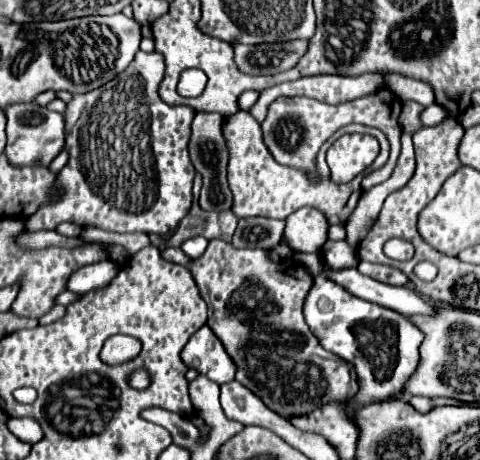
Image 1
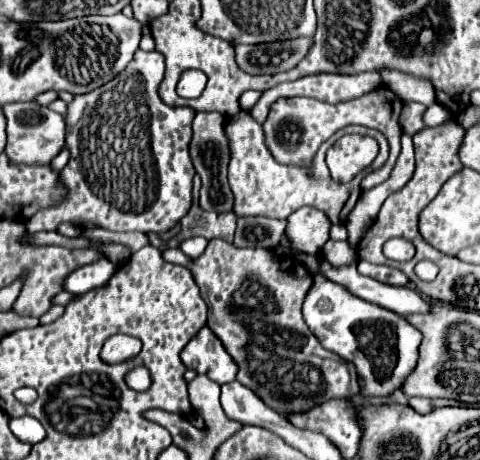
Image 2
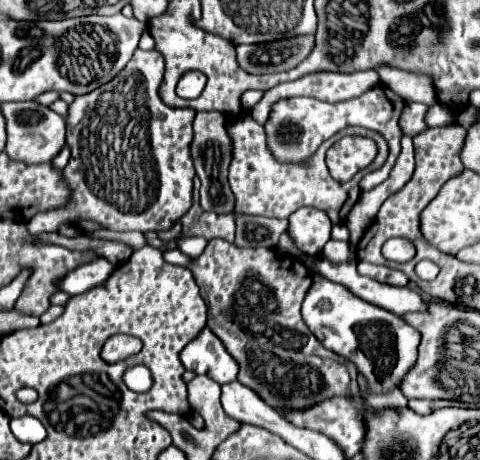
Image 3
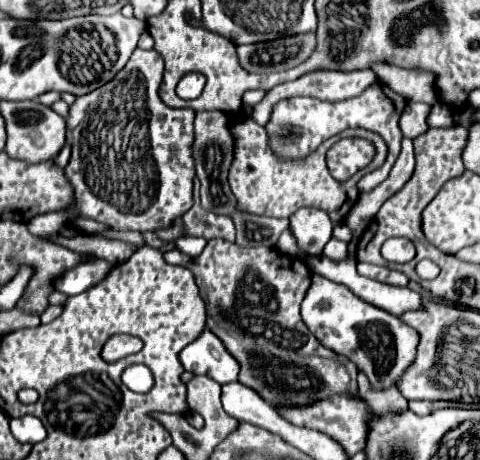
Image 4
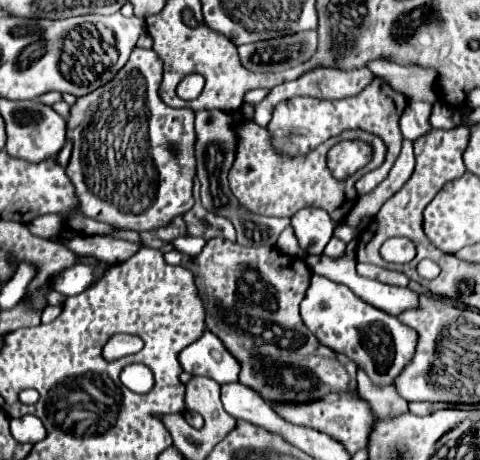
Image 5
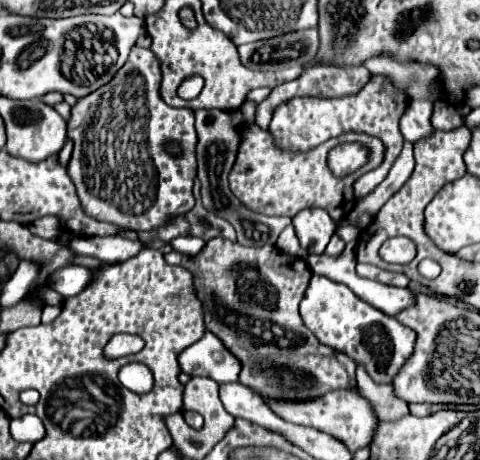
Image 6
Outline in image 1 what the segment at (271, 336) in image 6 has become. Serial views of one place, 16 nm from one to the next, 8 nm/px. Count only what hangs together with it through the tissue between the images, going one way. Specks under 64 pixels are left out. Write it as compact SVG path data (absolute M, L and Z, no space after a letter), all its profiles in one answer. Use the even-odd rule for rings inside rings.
M212 240L208 250L198 260L188 260L188 256L180 248L162 250L164 260L182 264L192 272L192 278L198 284L200 296L208 302L208 326L224 344L228 356L236 364L236 380L252 390L270 410L278 412L286 420L292 416L306 416L312 408L330 404L330 402L346 402L354 397L358 390L358 378L354 366L326 350L322 350L316 336L306 326L302 308L304 296L308 296L308 288L312 288L312 276L306 274L300 262L290 256L280 262L272 262L266 250L236 250L232 244L224 240Z

